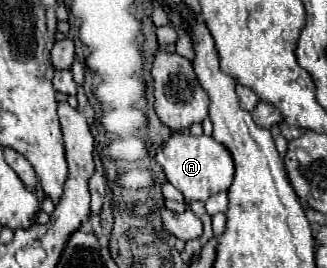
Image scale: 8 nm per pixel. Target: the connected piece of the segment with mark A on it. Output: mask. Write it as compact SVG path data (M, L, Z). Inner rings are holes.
M175 132L167 142L161 144L157 152L157 162L165 170L167 180L183 192L187 202L201 200L205 202L209 196L229 190L233 182L233 158L225 146L215 142L211 136L191 136L189 132Z

